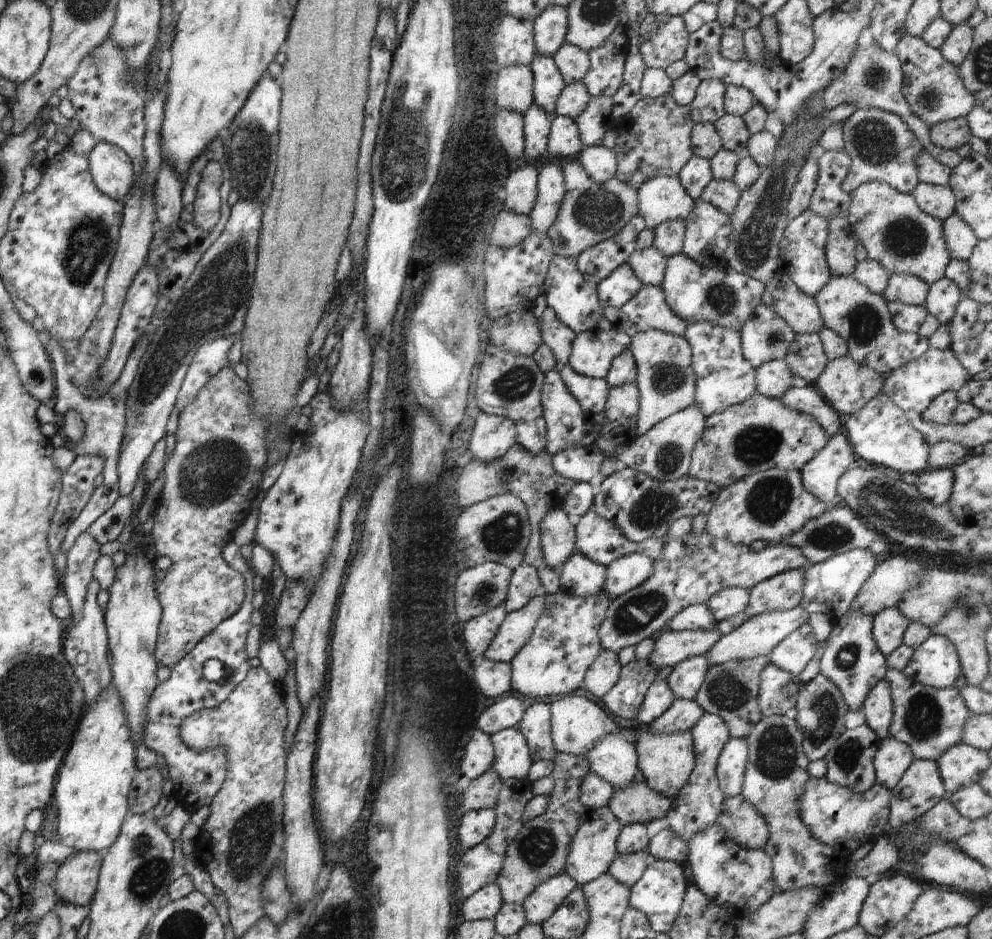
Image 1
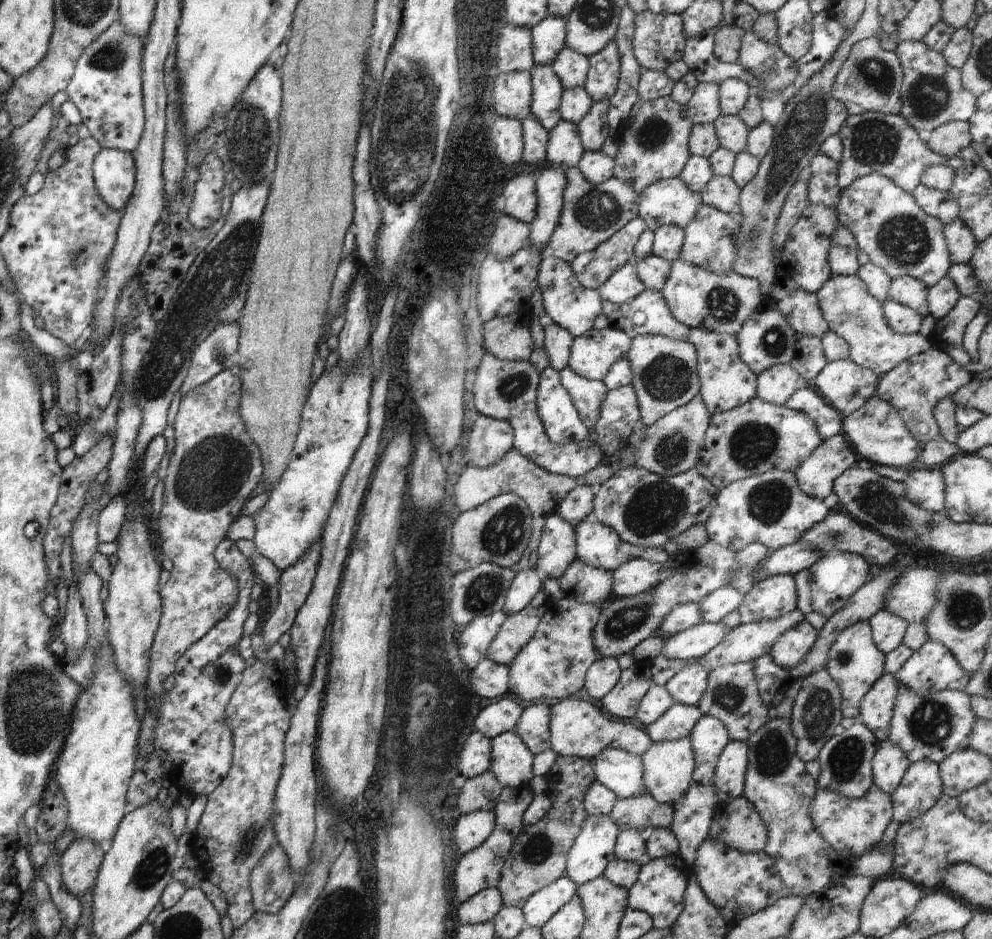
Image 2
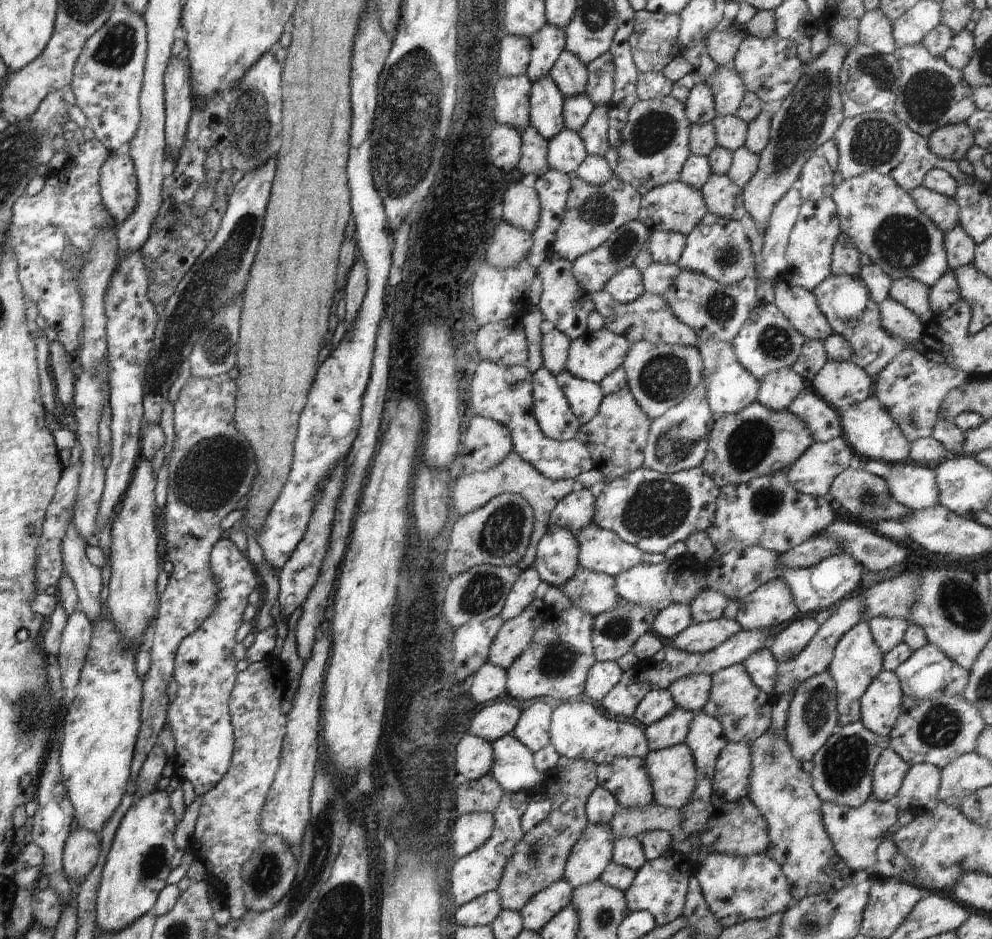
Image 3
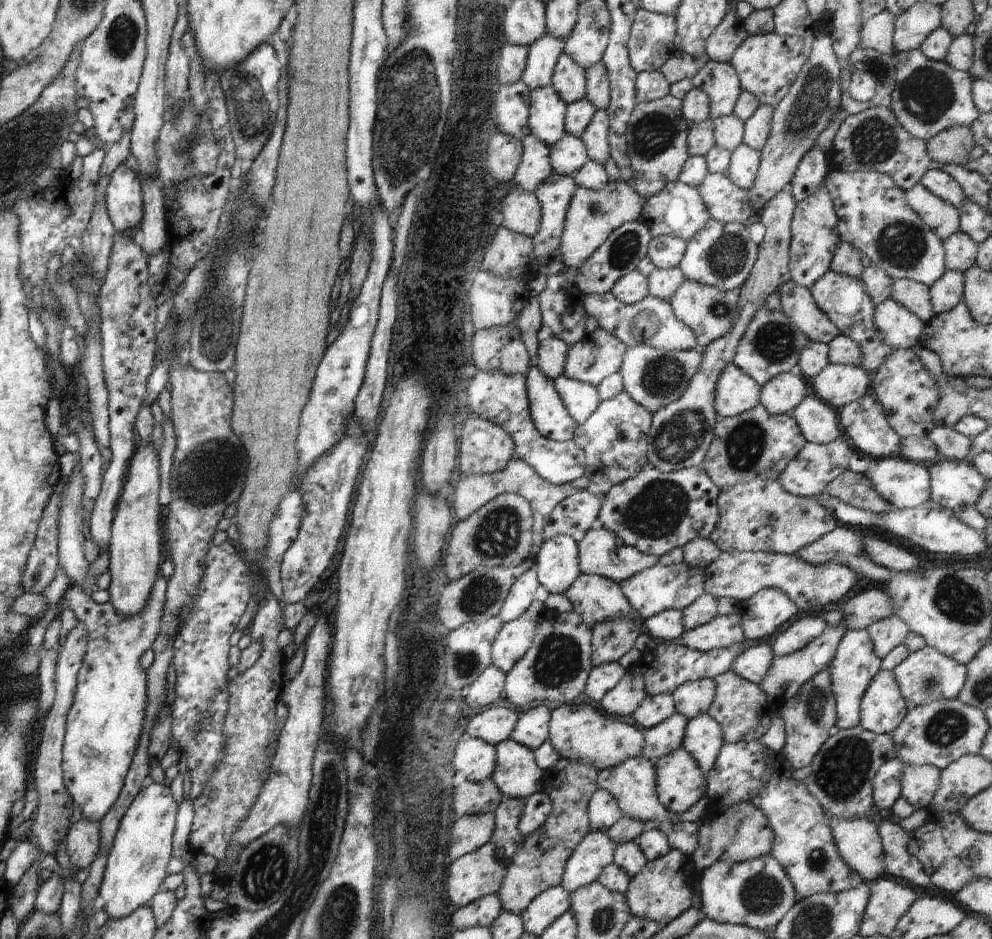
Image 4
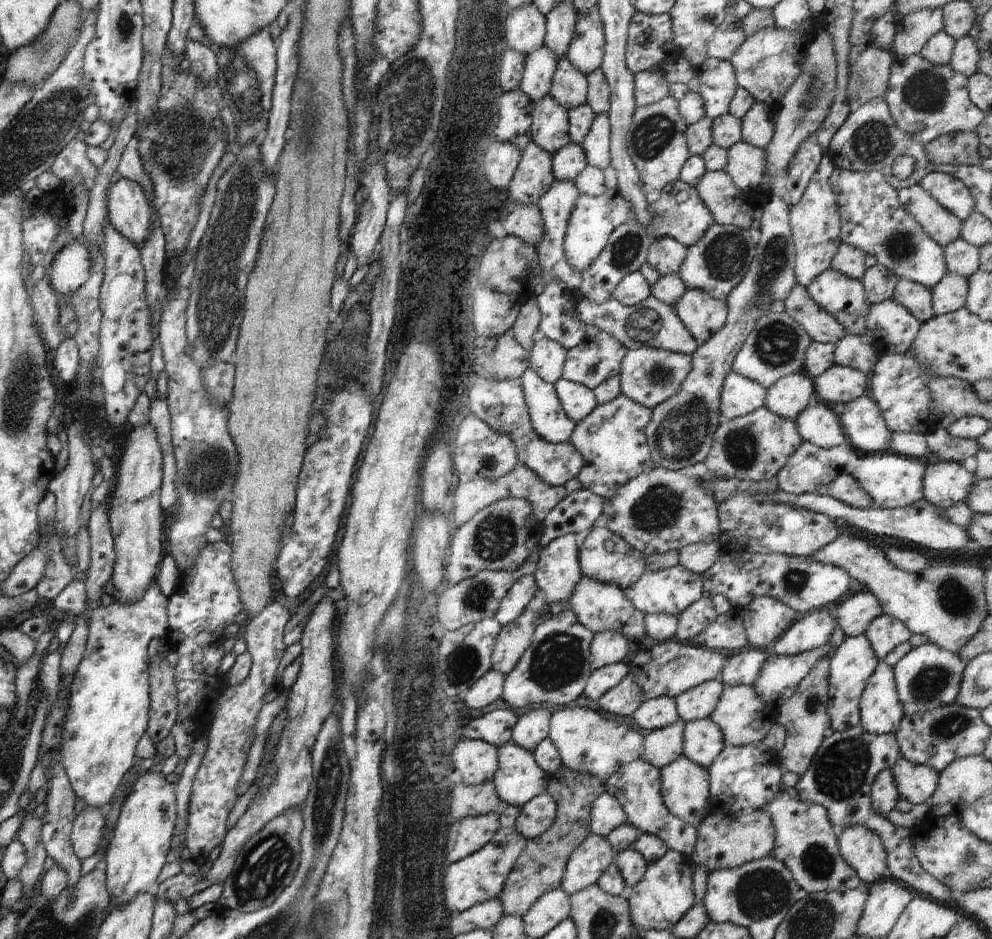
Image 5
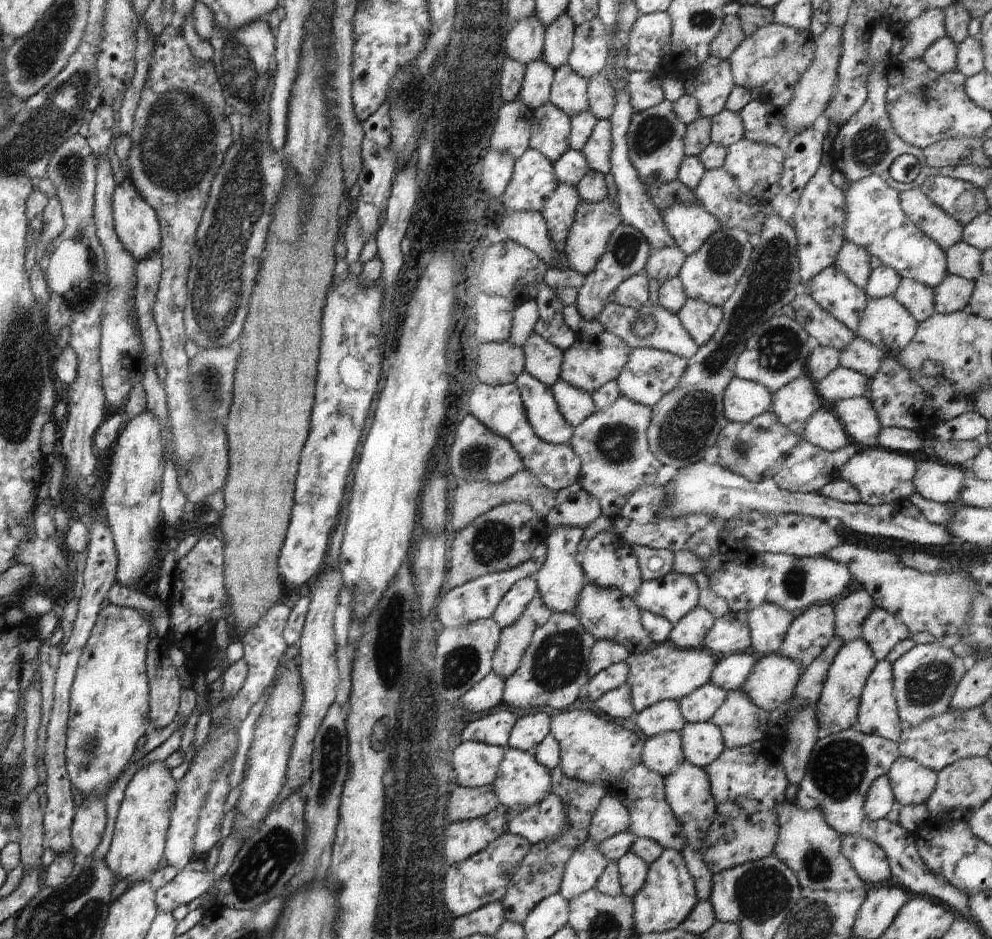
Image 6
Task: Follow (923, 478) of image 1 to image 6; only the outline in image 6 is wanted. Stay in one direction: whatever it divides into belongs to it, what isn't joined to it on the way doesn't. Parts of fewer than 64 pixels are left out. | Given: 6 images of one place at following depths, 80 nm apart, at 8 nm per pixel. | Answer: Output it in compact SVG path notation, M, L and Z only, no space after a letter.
M880 446L853 448L851 457L842 465L839 478L849 482L860 493L861 502L876 506L894 501L907 500L914 493L913 478L917 462L904 453L891 451Z

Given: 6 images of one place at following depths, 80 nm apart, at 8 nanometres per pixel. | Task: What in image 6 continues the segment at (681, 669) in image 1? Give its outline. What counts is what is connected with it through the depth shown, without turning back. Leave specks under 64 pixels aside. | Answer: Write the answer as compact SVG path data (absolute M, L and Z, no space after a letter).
M710 682L702 685L687 697L679 700L684 720L687 723L708 722L726 700L728 693L729 691L718 688Z

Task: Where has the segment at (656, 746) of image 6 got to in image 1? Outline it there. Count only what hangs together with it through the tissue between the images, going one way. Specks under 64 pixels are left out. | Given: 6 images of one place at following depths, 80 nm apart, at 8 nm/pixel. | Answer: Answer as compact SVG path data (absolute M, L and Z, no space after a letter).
M675 698L670 708L649 724L649 729L655 733L666 734L690 731L703 714L703 708L695 700Z

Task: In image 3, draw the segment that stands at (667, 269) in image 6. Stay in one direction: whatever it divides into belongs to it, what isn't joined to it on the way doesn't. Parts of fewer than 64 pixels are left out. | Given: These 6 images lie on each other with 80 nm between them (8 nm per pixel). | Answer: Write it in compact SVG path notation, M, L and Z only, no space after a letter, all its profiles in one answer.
M654 231L648 250L654 263L676 265L685 247L686 237L674 231Z

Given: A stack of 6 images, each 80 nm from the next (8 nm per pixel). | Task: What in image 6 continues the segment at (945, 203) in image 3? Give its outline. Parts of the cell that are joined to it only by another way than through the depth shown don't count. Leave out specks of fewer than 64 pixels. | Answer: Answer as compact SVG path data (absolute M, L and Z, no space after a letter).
M920 190L900 191L902 210L945 252L958 241L962 241L963 224L953 216L948 216Z

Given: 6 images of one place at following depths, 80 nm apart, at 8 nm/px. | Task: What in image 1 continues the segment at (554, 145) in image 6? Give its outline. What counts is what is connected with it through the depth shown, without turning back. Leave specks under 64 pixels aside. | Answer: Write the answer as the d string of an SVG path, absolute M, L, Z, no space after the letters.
M536 54L530 67L534 79L533 103L552 120L556 116L556 99L567 84L552 57Z

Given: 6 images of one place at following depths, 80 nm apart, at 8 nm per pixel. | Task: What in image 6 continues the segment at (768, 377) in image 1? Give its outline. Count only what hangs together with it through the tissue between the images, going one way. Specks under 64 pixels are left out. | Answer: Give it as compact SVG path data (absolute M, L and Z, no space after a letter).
M804 374L772 395L772 411L782 425L801 438L806 421L822 408L820 399L816 382Z

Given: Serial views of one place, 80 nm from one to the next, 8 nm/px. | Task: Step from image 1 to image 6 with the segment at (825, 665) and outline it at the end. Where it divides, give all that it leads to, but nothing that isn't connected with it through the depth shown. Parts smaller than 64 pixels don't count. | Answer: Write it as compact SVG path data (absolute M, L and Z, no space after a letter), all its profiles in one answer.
M862 638L844 643L838 649L828 668L824 688L815 704L814 712L820 729L836 735L846 729L855 728L859 717L860 695L876 663L870 646Z

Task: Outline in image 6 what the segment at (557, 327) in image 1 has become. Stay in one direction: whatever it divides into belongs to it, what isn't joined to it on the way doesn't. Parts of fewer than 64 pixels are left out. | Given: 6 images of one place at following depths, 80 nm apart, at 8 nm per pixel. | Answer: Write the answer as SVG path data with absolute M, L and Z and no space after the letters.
M532 333L521 346L525 354L525 371L547 387L556 384L564 360L564 351Z

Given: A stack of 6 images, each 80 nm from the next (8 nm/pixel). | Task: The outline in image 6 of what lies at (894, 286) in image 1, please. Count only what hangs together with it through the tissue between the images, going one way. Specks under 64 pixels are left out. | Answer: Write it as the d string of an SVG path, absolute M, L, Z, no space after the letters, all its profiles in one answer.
M901 279L893 297L906 308L917 323L929 319L935 313L935 298L932 287L917 280Z

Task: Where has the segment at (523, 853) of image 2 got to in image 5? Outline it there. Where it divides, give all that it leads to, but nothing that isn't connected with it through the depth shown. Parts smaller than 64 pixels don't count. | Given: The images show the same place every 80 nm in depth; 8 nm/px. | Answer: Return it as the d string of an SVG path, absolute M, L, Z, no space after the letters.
M566 766L547 773L547 777L545 792L556 801L556 818L554 824L542 836L525 842L524 850L514 863L503 891L499 894L505 915L522 918L544 893L560 888L570 855L591 834L592 803L605 792L603 782L599 778L574 772Z

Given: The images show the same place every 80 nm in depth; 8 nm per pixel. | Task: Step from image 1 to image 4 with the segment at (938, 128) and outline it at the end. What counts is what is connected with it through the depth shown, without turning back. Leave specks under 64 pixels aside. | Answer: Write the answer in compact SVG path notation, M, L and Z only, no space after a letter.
M954 127L926 141L928 156L939 163L966 165L975 140L970 127Z

